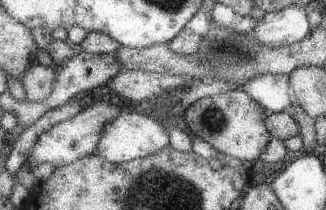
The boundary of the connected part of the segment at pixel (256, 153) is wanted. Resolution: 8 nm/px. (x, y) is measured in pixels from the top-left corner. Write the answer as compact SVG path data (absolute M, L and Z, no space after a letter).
M244 88L202 97L184 111L185 123L195 136L206 140L228 157L238 158L247 166L261 159L273 138L289 140L300 134L300 126L291 110L271 113Z

